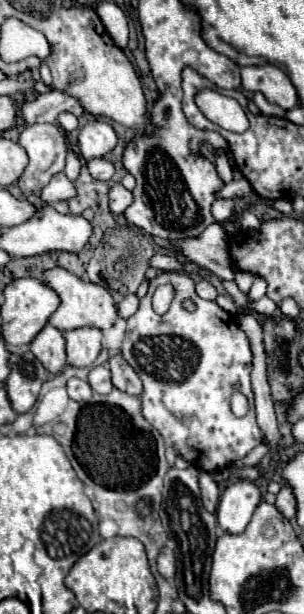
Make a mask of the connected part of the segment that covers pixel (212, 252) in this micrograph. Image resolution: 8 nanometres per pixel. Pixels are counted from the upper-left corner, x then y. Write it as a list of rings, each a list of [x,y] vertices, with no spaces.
[[[220,223],[208,225],[200,237],[186,237],[170,245],[220,279],[234,279],[236,275],[228,259],[228,235]]]

